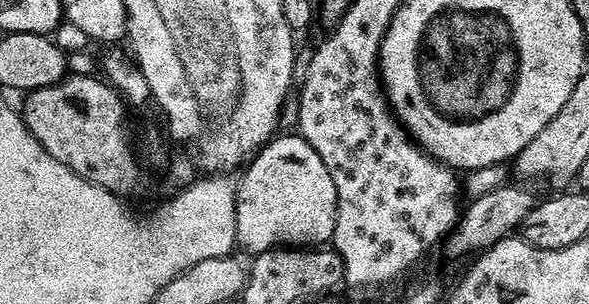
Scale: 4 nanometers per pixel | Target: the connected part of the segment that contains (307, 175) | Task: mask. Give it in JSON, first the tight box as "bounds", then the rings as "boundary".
{"bounds":[237,135,339,255],"boundary":[[[279,135],[268,141],[246,166],[243,182],[238,182],[237,245],[250,255],[284,247],[323,247],[335,240],[339,200],[333,175],[307,140],[294,136]]]}

